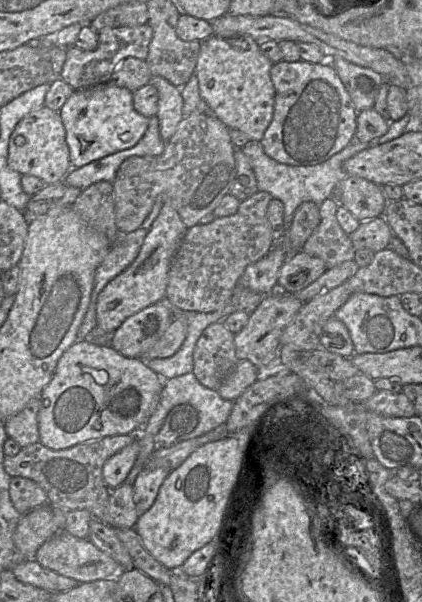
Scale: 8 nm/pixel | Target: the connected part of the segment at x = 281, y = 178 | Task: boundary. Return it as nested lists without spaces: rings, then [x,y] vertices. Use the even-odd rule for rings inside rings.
[[[354,137],[340,152],[328,160],[312,166],[293,166],[279,163],[264,152],[260,143],[254,141],[250,141],[241,150],[249,159],[257,180],[258,191],[268,192],[273,198],[283,203],[284,229],[288,229],[293,220],[296,208],[305,201],[312,201],[320,205],[325,199],[329,198],[342,180],[351,177],[343,168],[344,162],[371,146],[370,143],[361,142]]]

